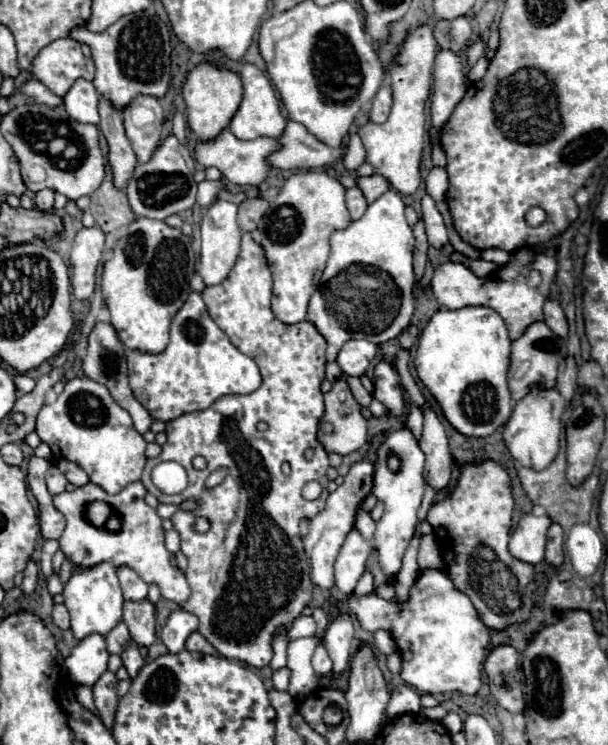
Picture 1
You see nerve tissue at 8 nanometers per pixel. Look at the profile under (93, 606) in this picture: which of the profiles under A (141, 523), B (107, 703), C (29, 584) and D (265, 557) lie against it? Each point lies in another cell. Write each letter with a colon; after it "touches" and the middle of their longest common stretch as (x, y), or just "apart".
A: touches (96, 565)
B: apart
C: apart
D: apart

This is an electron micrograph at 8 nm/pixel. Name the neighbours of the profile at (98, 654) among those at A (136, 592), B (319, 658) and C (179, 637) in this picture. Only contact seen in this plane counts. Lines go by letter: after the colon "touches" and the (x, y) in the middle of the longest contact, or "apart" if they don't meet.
A: apart
B: apart
C: apart

